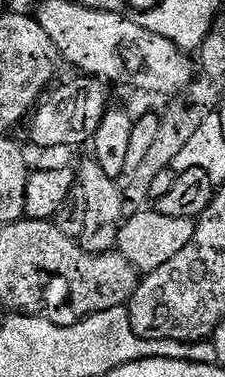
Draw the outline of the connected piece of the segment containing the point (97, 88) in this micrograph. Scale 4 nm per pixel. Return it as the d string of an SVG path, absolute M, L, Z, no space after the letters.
M76 78L80 79L74 80L73 83L64 83L60 88L57 86L35 108L30 122L32 121L32 139L36 142L35 146L37 148L49 147L50 145L66 145L73 149L79 149L83 143L91 144L95 140L98 125L102 125L102 117L106 117L106 113L110 109L110 103L108 103L110 87L102 79Z

